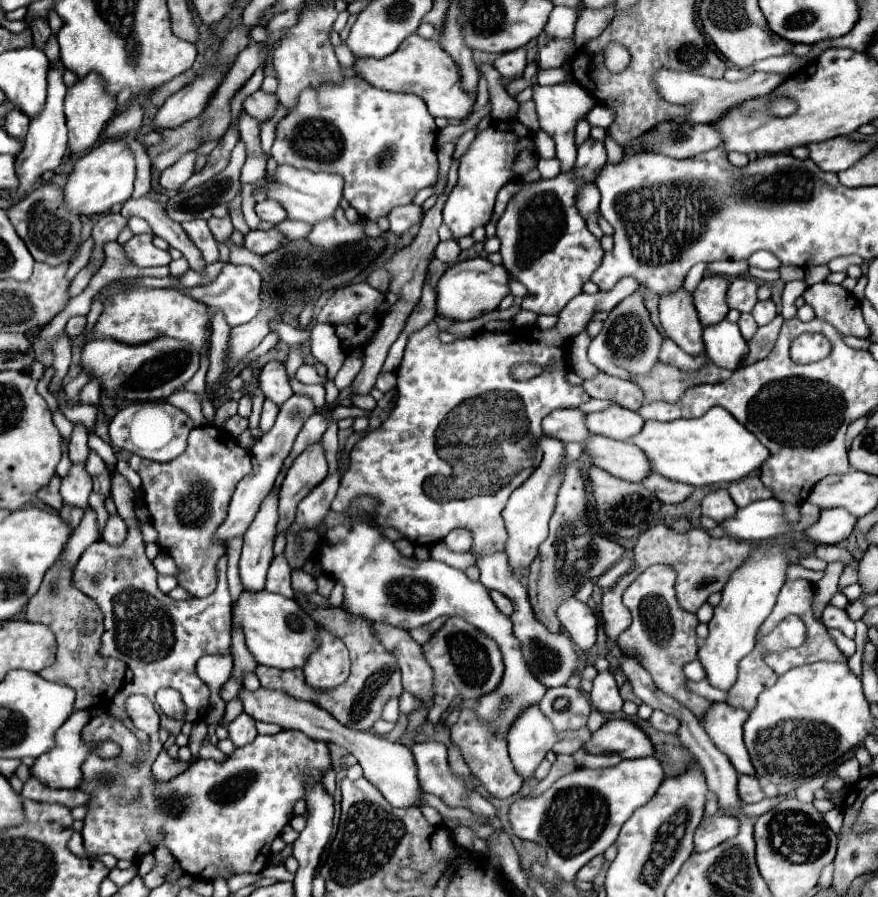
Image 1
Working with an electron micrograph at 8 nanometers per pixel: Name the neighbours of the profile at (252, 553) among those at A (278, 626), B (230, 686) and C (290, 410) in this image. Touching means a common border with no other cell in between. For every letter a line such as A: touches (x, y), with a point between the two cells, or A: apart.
A: touches (254, 591)
B: apart
C: touches (257, 511)

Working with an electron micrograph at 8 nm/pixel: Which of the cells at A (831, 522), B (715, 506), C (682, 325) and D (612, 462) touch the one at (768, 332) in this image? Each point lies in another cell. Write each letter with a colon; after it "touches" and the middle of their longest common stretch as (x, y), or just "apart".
A: apart
B: apart
C: apart
D: apart

